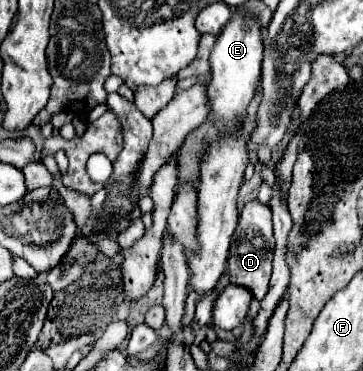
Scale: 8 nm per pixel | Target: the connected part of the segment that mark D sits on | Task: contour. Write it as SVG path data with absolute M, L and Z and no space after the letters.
M251 200L245 204L245 208L241 212L245 212L245 214L243 214L241 222L237 224L235 234L231 238L231 248L229 248L229 258L227 258L227 274L233 284L251 290L253 298L261 300L269 286L271 262L273 262L273 252L275 252L271 210L269 210L269 206L261 204L259 200Z

